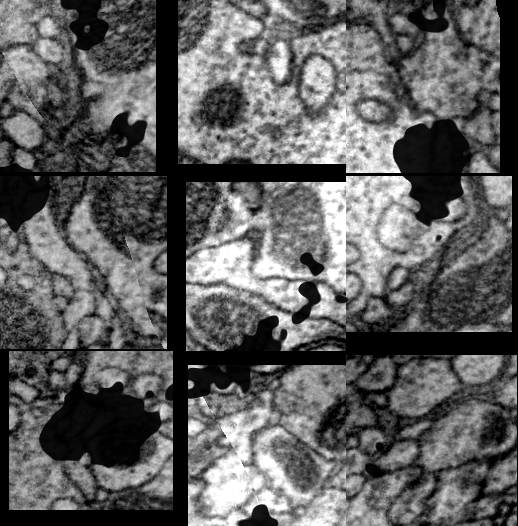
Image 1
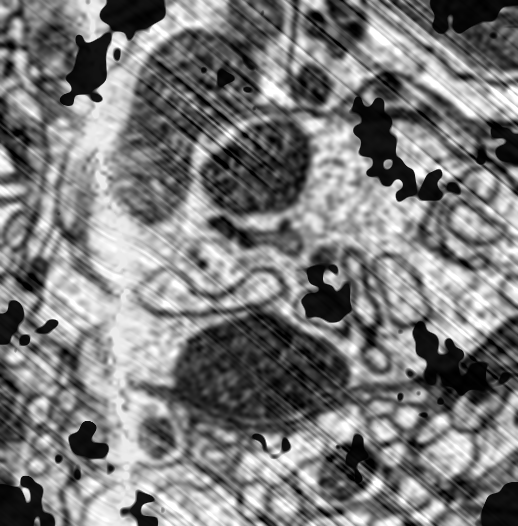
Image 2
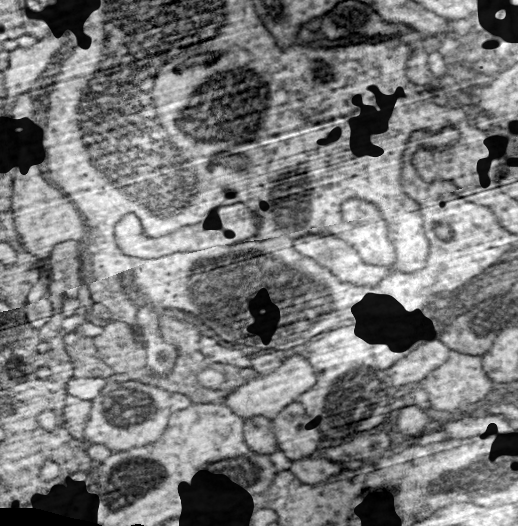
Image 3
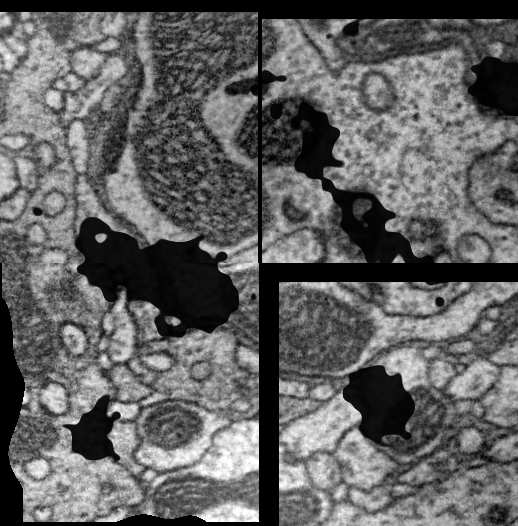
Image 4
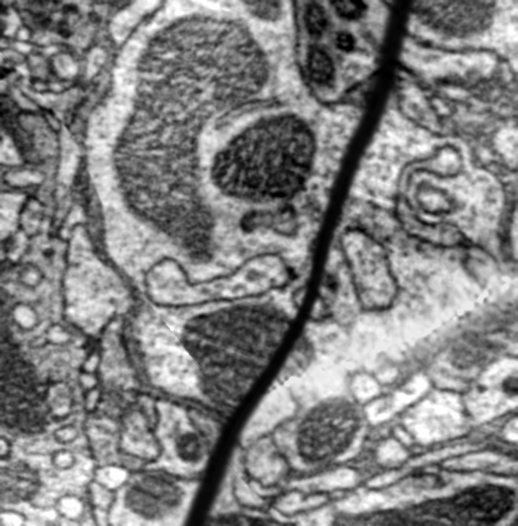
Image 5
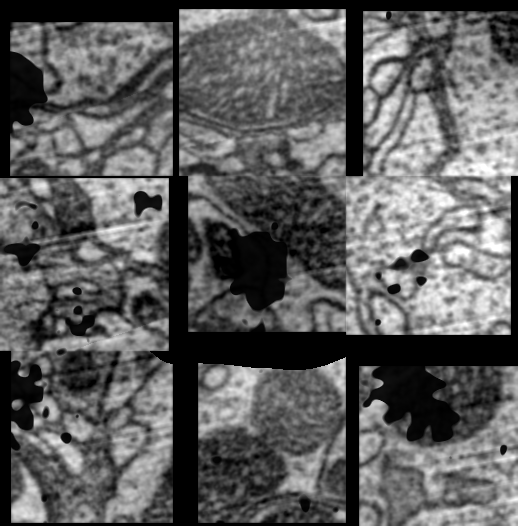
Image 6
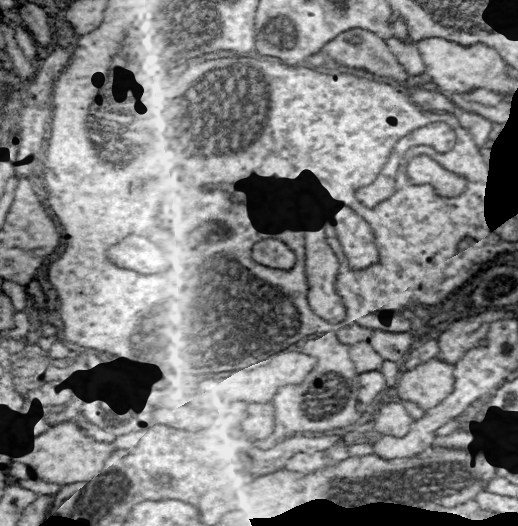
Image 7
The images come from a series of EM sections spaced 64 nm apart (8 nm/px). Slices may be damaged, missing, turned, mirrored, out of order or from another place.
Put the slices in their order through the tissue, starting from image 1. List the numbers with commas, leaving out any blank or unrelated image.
1, 4, 3, 5, 2, 7, 6

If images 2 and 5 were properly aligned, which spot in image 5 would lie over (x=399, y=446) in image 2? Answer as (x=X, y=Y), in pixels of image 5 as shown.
(x=381, y=408)

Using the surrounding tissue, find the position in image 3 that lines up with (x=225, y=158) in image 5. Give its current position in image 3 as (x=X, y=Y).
(x=183, y=105)

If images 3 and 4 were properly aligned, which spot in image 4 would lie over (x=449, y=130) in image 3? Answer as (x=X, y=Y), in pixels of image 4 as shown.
(x=507, y=138)

